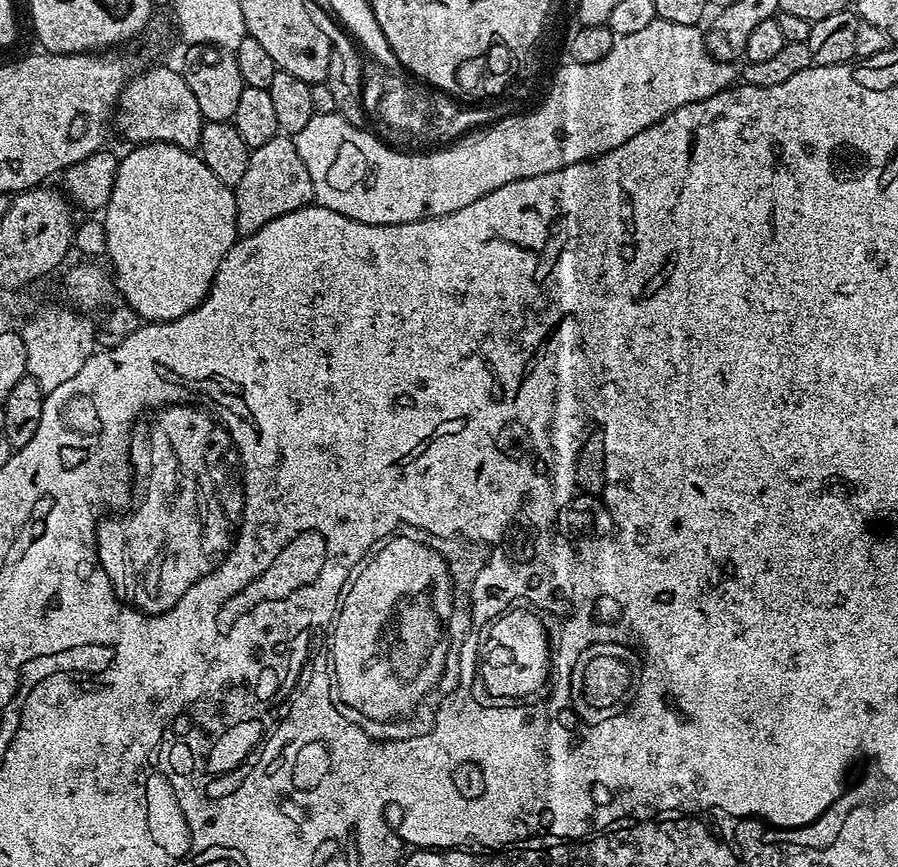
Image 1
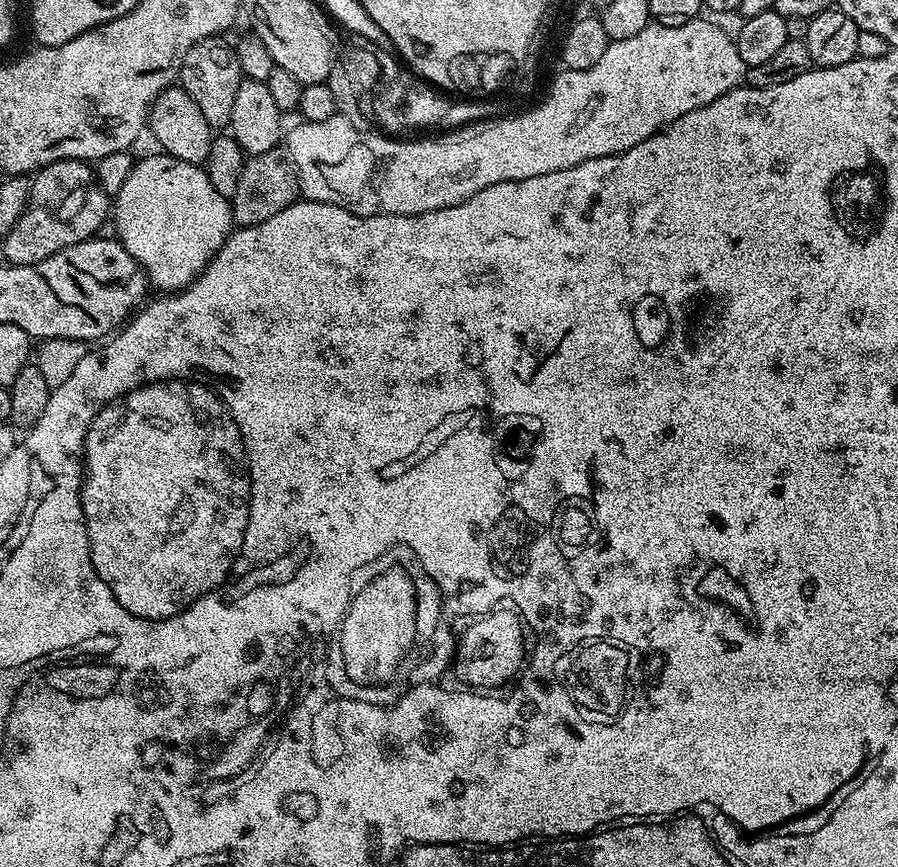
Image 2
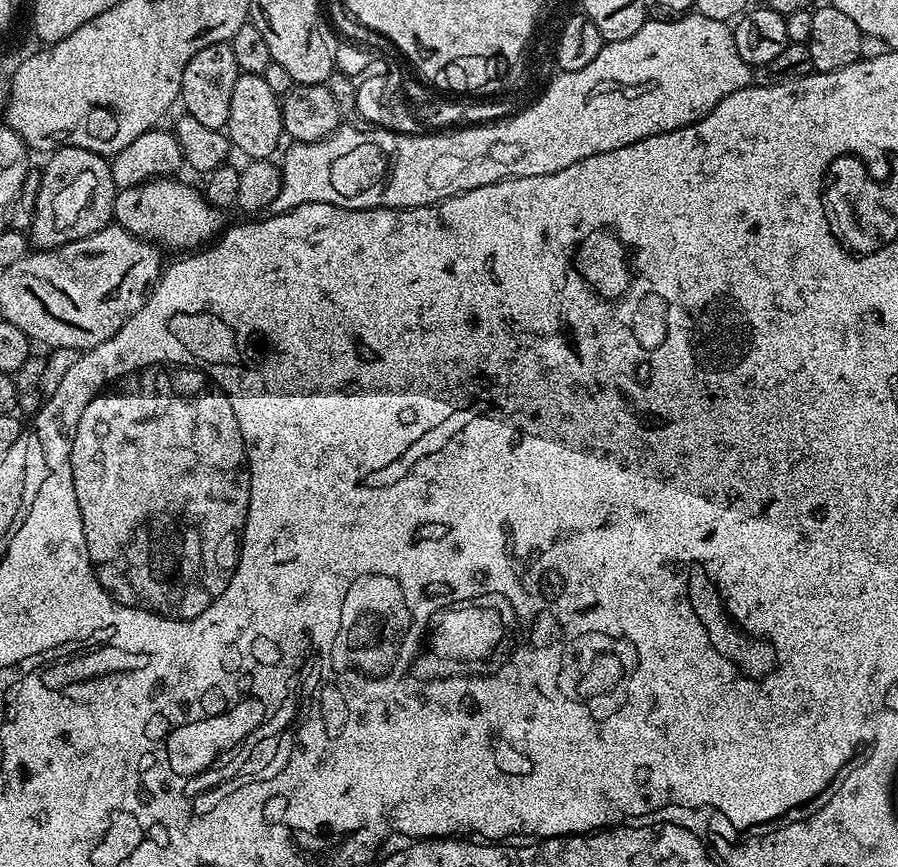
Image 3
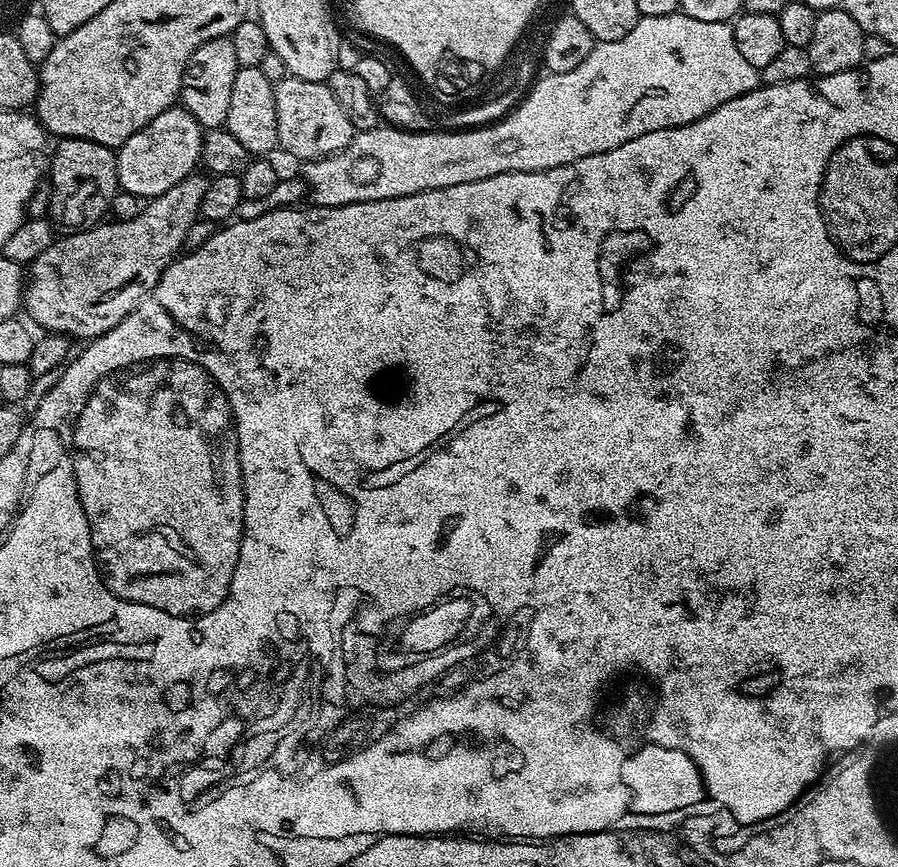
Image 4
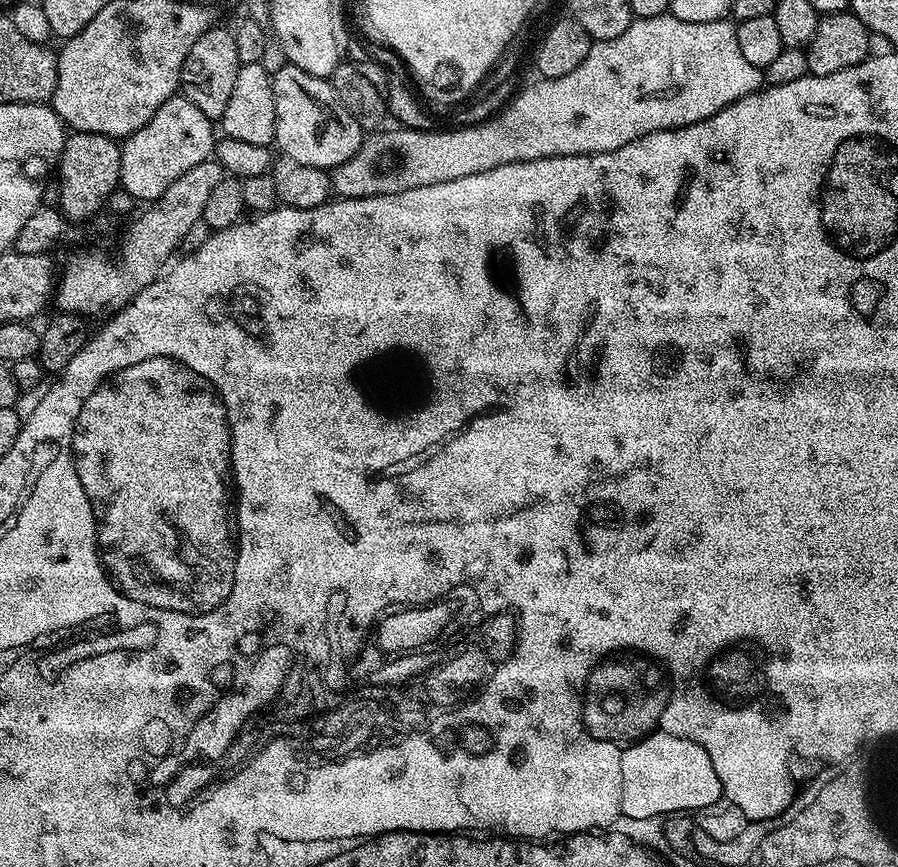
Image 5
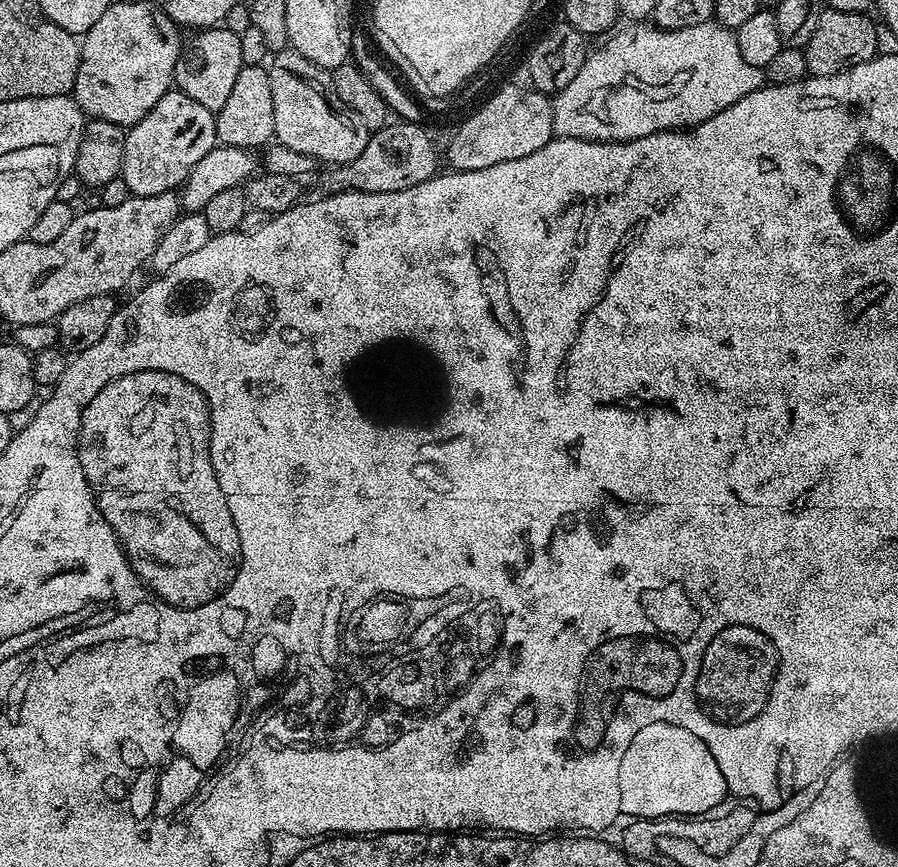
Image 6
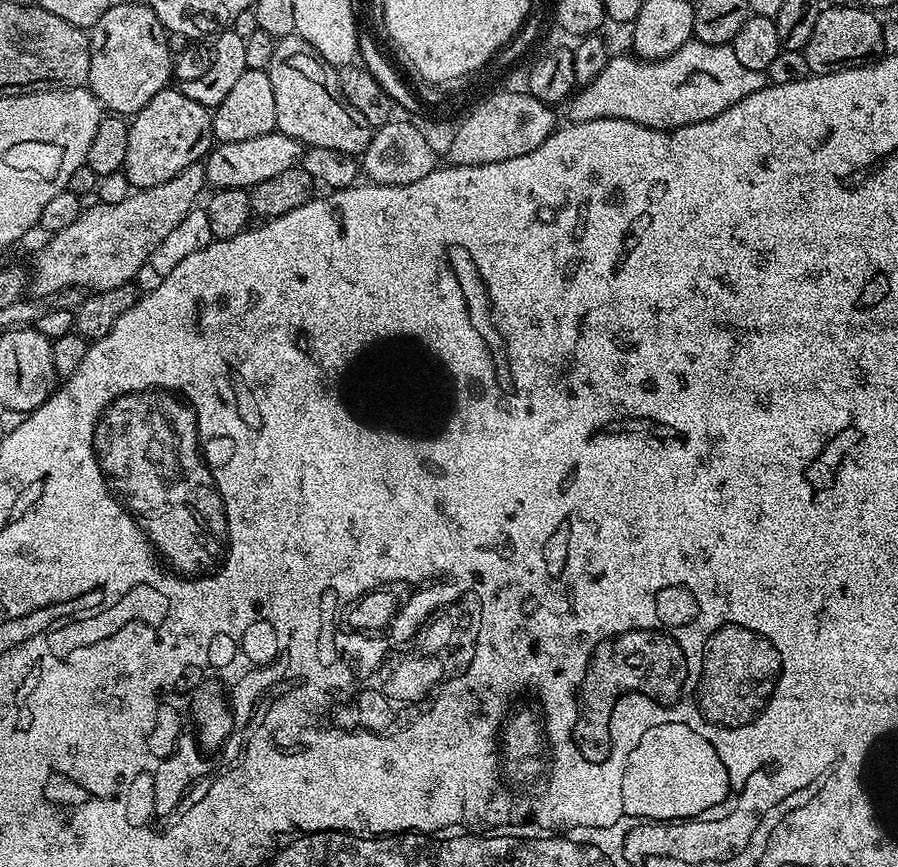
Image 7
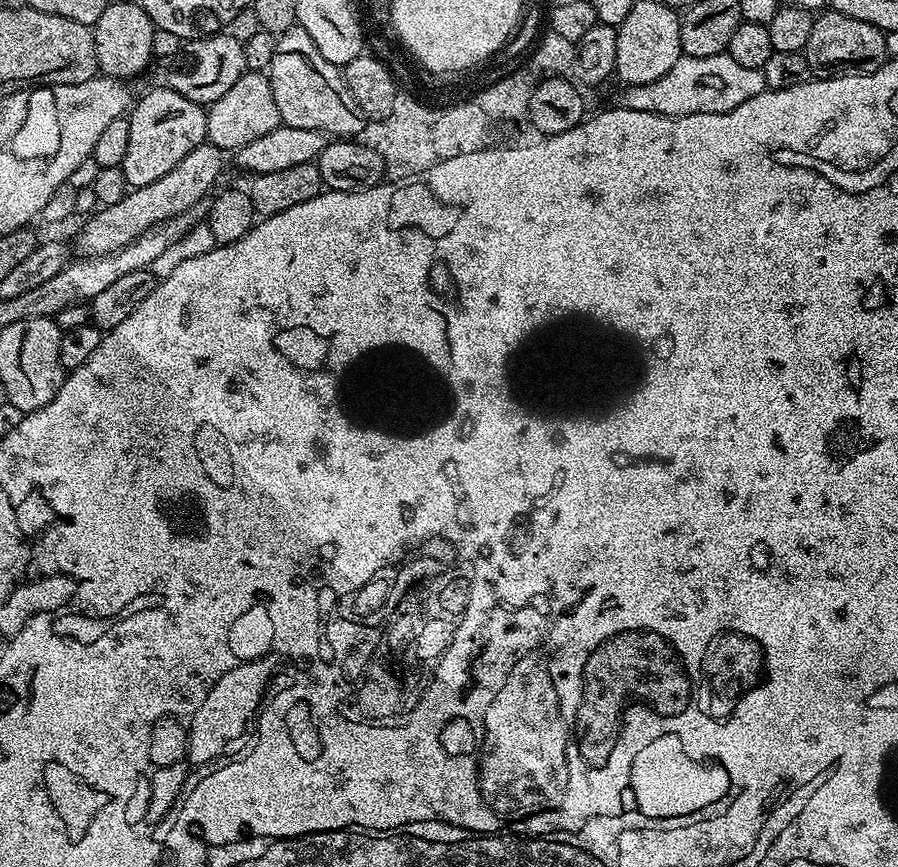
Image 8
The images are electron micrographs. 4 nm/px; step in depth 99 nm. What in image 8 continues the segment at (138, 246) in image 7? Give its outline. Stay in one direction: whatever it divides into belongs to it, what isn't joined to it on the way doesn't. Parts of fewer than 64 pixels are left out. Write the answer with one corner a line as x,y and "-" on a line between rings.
207,142
194,146
194,150
190,150
190,154
186,154
186,158
182,158
182,162
178,162
170,174
162,174
158,182
150,182
150,186
129,191
122,202
114,202
114,206
103,206
95,214
89,215
80,232
80,252
90,257
122,250
122,246
134,243
155,224
166,222
201,203
217,187
215,184
224,172
224,160
226,153
218,146

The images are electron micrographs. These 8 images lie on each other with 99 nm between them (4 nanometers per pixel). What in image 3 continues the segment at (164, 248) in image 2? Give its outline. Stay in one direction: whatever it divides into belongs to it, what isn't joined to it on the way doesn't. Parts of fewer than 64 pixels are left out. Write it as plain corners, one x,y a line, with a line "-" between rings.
180,178
145,180
138,186
119,189
112,207
115,223
128,232
133,232
135,236
142,236
165,249
196,250
219,237
225,227
224,220
220,217
223,216
221,209
205,200
199,187
191,188
176,179

